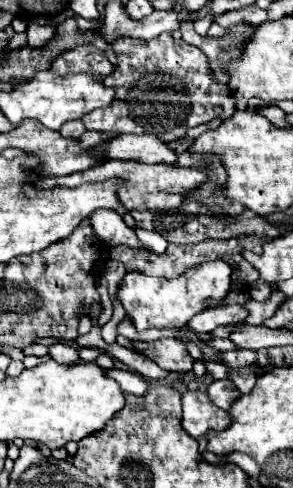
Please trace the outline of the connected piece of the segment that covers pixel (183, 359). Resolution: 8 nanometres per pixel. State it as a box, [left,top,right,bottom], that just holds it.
[132,339,194,373]

